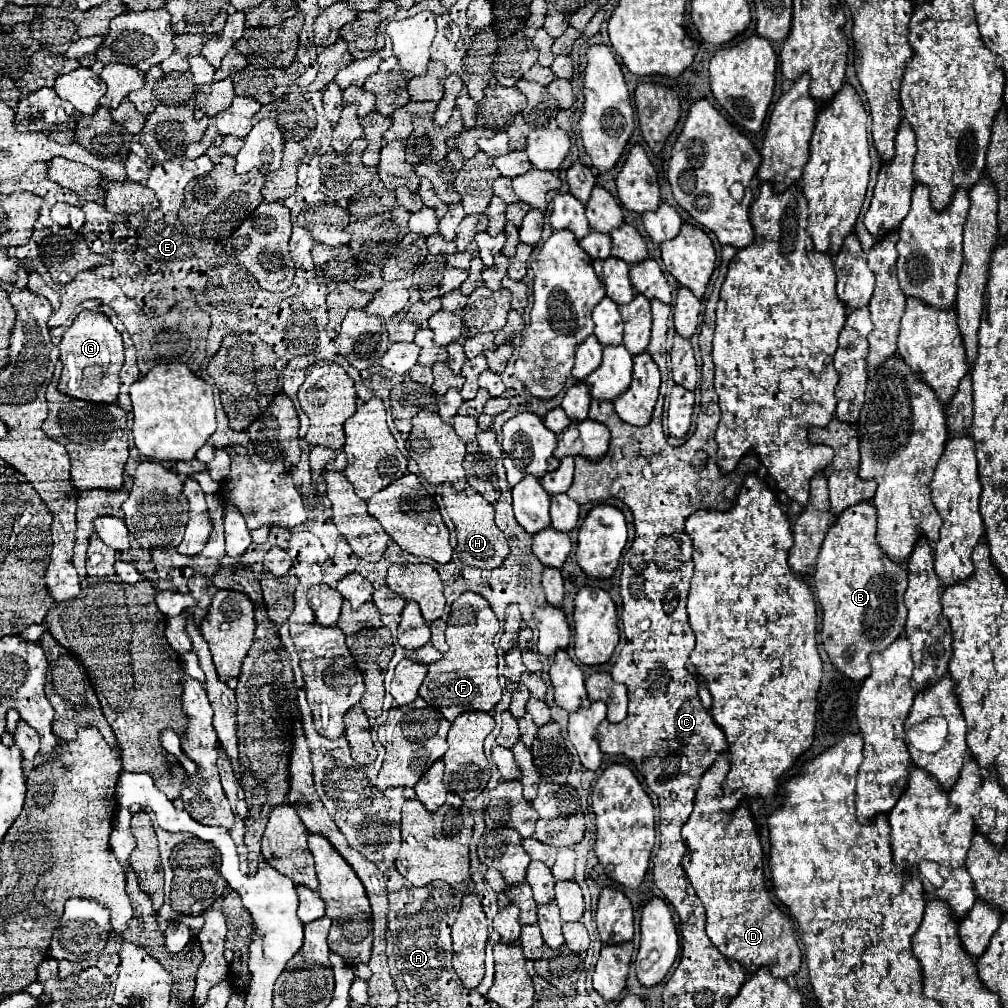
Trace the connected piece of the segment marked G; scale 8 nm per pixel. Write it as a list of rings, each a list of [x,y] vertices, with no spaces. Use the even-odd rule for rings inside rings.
[[[81,311],[73,325],[63,333],[61,351],[61,379],[57,389],[73,399],[91,403],[115,403],[119,395],[119,371],[123,367],[123,339],[111,321],[93,311]]]

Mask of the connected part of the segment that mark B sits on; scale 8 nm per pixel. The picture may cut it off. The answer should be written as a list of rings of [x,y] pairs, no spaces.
[[[857,503],[843,511],[835,525],[829,529],[821,553],[817,557],[815,565],[815,599],[821,605],[821,643],[827,651],[833,667],[843,673],[845,677],[859,681],[867,679],[871,675],[869,667],[869,655],[871,653],[883,653],[895,639],[899,639],[905,631],[905,617],[907,609],[903,605],[903,593],[907,589],[907,571],[903,565],[893,563],[875,541],[875,519],[877,511],[873,503]]]

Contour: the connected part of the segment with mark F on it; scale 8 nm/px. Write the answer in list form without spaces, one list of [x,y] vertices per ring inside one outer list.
[[[469,593],[469,601],[457,599],[451,605],[445,631],[449,651],[443,655],[443,659],[429,665],[429,673],[419,689],[419,695],[431,703],[431,707],[439,707],[439,711],[451,723],[461,713],[491,711],[499,703],[501,687],[497,681],[497,651],[493,647],[493,637],[497,631],[499,619],[481,595]]]

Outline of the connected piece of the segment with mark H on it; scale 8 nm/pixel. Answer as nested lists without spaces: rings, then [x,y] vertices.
[[[449,483],[443,485],[443,503],[445,503],[447,515],[451,517],[457,529],[457,549],[455,551],[461,563],[479,567],[479,569],[499,567],[505,561],[505,557],[509,555],[509,545],[493,521],[493,505],[483,495],[479,495],[473,487],[455,491],[455,487]]]

